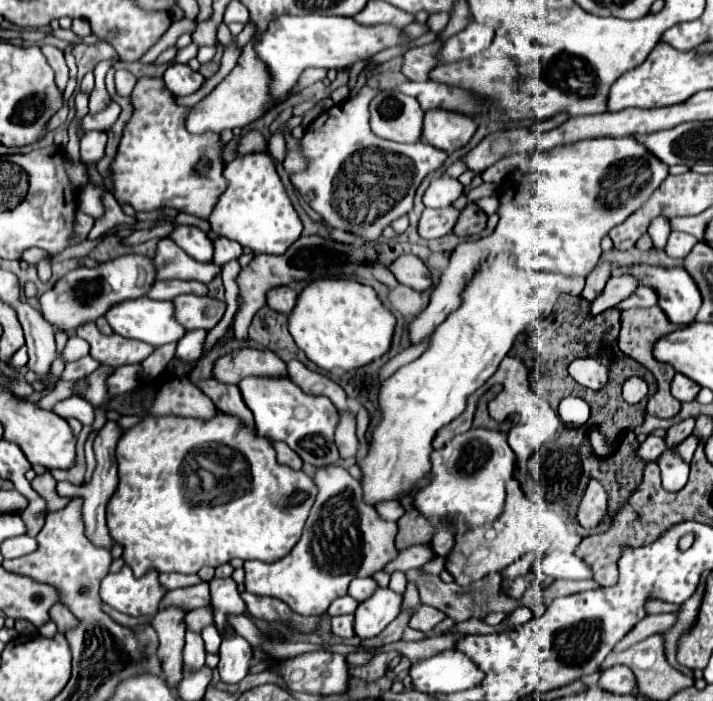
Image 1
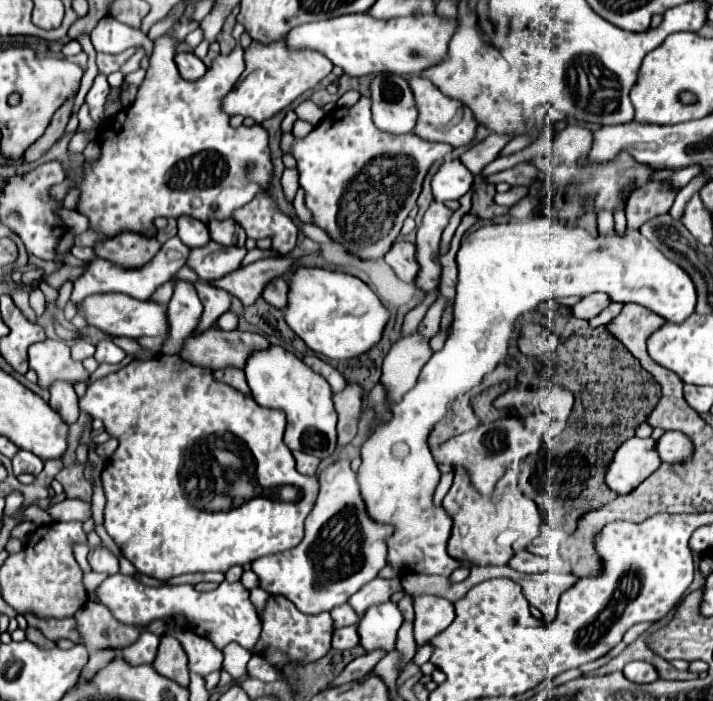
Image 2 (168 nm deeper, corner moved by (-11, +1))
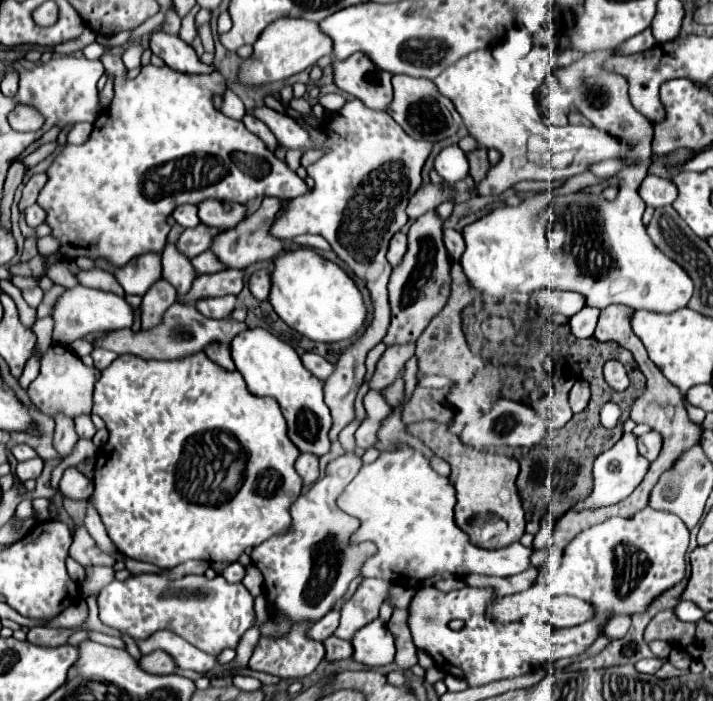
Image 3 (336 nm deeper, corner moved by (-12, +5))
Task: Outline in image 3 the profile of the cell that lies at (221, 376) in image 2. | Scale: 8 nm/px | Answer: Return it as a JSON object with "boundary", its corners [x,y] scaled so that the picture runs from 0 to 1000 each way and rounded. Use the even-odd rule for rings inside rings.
{"boundary":[[[292,489],[292,495],[286,495],[286,504],[300,515],[300,518],[306,518],[309,524],[314,524],[314,526],[320,526],[320,529],[328,529],[331,524],[328,524],[328,515],[325,515],[325,509],[323,509],[323,498],[320,498],[320,492],[317,489]]]}

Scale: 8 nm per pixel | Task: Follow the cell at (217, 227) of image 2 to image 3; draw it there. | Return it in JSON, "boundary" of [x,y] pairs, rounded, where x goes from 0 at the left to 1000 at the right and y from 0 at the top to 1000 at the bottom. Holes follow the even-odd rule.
{"boundary":[[[289,284],[278,290],[278,310],[286,321],[306,324],[306,327],[325,327],[334,315],[342,312],[345,298],[337,290],[325,287],[306,287],[306,284]]]}

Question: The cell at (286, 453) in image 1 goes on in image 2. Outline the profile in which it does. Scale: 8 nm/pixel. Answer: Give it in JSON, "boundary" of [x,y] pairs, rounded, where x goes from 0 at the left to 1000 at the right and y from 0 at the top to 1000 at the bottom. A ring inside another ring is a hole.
{"boundary":[[[411,643],[411,652],[417,658],[417,672],[425,675],[425,678],[442,678],[445,675],[445,666],[447,666],[447,655],[439,652],[439,649],[431,649],[425,643]]]}

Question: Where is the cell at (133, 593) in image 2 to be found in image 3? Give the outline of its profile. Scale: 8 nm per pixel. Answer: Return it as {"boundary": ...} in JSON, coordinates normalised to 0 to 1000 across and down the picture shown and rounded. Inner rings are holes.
{"boundary":[[[196,817],[180,823],[177,829],[160,826],[140,843],[137,869],[140,869],[140,886],[146,892],[165,897],[174,906],[182,906],[185,912],[205,912],[224,897],[236,897],[295,934],[306,934],[314,926],[331,926],[339,906],[359,889],[356,852],[351,849],[351,843],[339,832],[320,832],[311,820],[289,826],[286,820],[236,823],[233,817]]]}

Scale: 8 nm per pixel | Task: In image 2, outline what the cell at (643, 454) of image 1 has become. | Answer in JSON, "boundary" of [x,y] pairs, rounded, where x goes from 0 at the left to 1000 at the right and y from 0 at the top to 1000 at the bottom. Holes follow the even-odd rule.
{"boundary":[[[885,623],[865,641],[854,660],[849,686],[868,706],[877,706],[896,695],[924,663],[927,652],[921,646],[921,629],[916,623]]]}

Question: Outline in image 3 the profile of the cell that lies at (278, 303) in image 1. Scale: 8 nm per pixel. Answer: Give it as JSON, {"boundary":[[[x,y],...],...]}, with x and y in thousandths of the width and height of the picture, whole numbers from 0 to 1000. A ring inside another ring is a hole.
{"boundary":[[[362,384],[351,392],[348,398],[348,409],[351,409],[351,418],[365,427],[365,429],[373,429],[376,427],[376,418],[379,418],[379,387],[376,384]]]}

